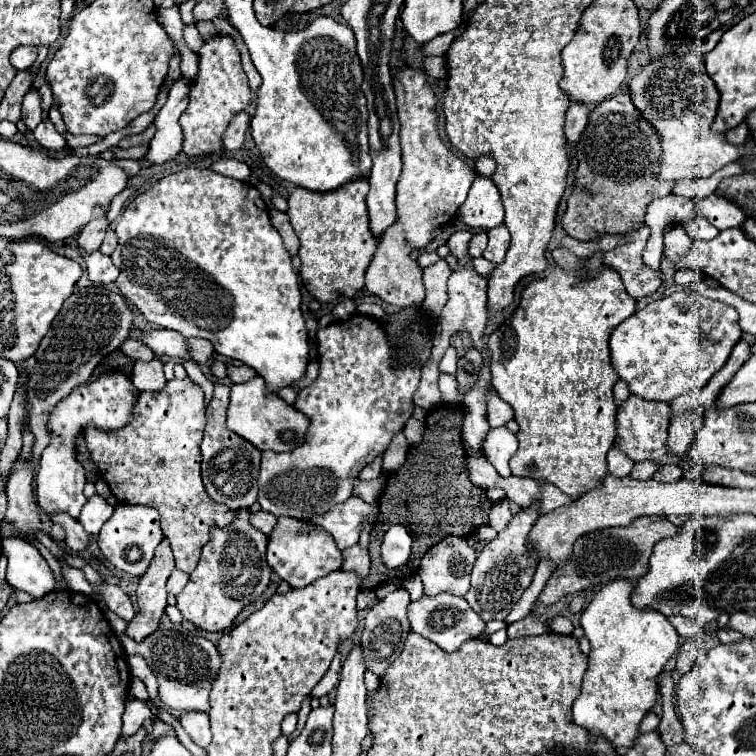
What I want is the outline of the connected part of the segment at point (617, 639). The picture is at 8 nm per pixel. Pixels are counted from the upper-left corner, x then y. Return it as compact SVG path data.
M629 579L611 581L591 599L581 615L581 627L591 643L591 653L581 685L581 695L573 703L573 721L595 735L603 735L605 739L609 739L615 749L633 745L635 737L639 735L639 721L657 701L657 675L679 649L677 629L655 609L635 609L631 605L633 591L635 583Z

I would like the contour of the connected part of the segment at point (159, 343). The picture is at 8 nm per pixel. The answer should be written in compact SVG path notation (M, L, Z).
M157 329L151 333L143 333L143 343L151 347L157 357L191 359L191 349L187 345L187 339L183 339L181 333L175 333L171 329Z

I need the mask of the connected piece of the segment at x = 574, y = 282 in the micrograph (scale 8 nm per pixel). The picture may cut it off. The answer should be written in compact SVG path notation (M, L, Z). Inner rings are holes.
M595 251L591 257L583 259L583 271L585 273L567 273L563 267L553 265L551 271L543 277L543 279L535 279L529 285L523 287L521 291L521 301L517 305L517 309L513 311L513 315L509 317L509 321L505 321L503 325L499 325L489 337L487 337L487 349L491 353L491 383L495 387L495 391L499 393L499 397L503 401L507 401L513 409L515 409L515 421L519 423L519 449L511 459L511 473L517 477L531 477L537 481L547 481L557 485L563 493L577 497L583 495L591 489L595 489L601 479L607 475L607 461L605 455L607 451L613 447L613 439L615 439L615 413L617 413L617 405L615 405L615 397L613 397L613 385L619 381L619 373L617 369L611 365L611 351L609 351L609 337L615 331L615 327L619 327L627 317L631 317L635 313L637 301L627 293L619 273L615 273L611 267L603 267L603 251Z

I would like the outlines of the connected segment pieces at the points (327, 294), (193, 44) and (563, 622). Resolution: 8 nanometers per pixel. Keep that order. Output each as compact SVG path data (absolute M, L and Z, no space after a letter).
M369 179L351 181L343 189L331 193L315 193L311 189L295 187L289 195L287 215L301 241L301 279L305 289L321 303L329 303L339 295L351 297L363 287L365 269L379 247L381 237L373 235L369 229L369 215L365 207L365 197L369 191Z
M185 25L183 29L183 37L187 46L193 52L198 53L204 40L199 34L196 25Z
M553 617L549 627L551 627L551 631L553 631L553 633L561 633L561 635L571 635L571 631L573 631L571 621L569 621L569 619L565 619L565 617Z

